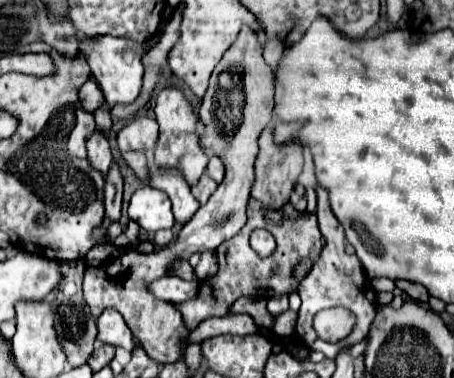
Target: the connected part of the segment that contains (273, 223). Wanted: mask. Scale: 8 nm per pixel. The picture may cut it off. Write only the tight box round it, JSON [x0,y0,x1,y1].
[176,199,322,331]

